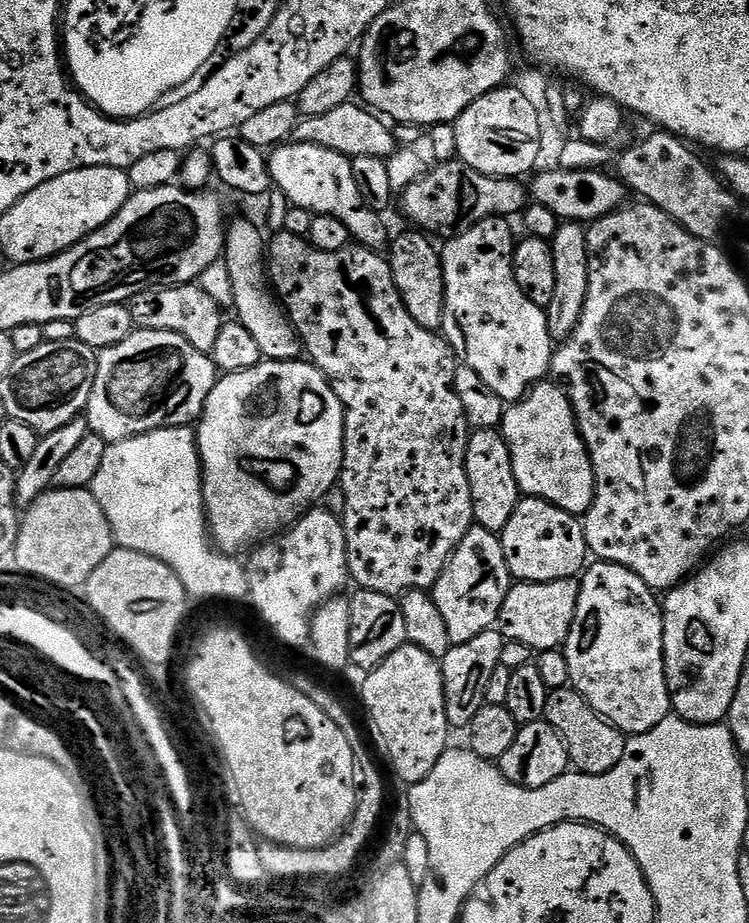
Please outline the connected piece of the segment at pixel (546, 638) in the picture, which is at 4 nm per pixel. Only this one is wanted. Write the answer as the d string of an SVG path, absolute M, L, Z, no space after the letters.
M576 578L533 584L513 583L502 602L495 627L504 635L505 641L522 643L523 646L532 648L536 654L555 648L563 649L572 629L579 593L580 581Z

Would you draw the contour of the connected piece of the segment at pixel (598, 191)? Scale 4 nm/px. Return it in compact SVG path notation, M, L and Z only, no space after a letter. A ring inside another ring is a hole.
M551 166L545 172L539 172L531 177L531 199L546 206L546 210L552 211L561 222L591 225L593 220L600 220L612 212L619 212L625 207L627 200L624 199L629 199L630 196L624 183L615 175L607 176L607 171L604 170L562 169Z

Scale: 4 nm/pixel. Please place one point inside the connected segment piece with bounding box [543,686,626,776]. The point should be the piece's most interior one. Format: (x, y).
(594, 745)

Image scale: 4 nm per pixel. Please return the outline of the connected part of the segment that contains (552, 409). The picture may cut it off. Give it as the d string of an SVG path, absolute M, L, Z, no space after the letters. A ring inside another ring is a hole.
M559 383L535 384L522 399L504 409L502 431L514 466L514 478L525 497L545 500L572 516L583 517L596 493L588 447L576 426L572 403Z

